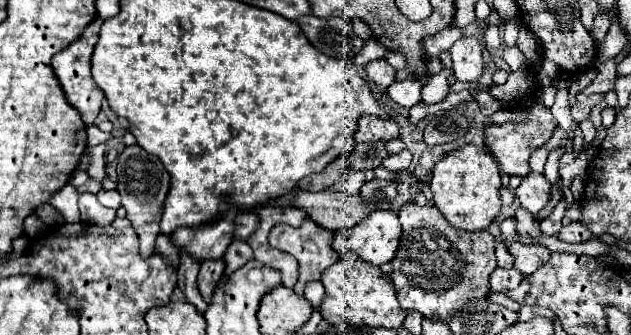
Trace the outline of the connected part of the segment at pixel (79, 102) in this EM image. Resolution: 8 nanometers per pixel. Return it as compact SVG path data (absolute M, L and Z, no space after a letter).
M100 17L94 19L94 21L86 27L86 33L82 35L82 39L74 41L74 45L70 45L70 47L66 47L62 53L54 55L54 57L52 57L52 63L50 63L50 67L52 67L52 71L54 71L54 75L56 75L56 79L58 79L58 83L60 83L60 87L62 87L62 91L64 91L64 95L66 95L66 101L80 113L80 117L82 117L82 121L84 121L86 125L92 125L92 123L94 123L96 115L100 113L100 103L102 103L102 99L104 99L104 91L94 83L94 79L92 79L92 75L90 75L90 57L92 57L94 45L98 43L102 23L104 23L104 21L102 21Z

